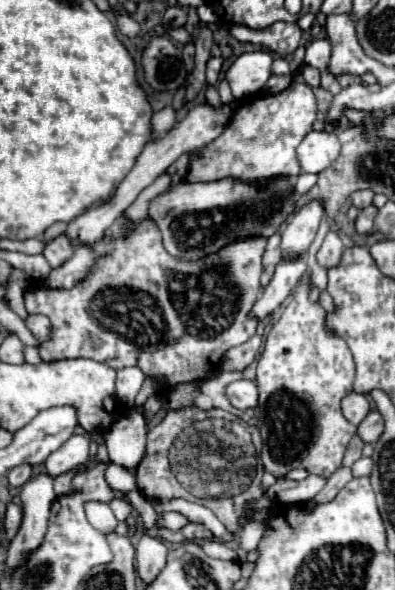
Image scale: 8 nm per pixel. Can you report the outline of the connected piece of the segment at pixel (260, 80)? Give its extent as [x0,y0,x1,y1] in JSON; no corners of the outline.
[226,51,272,99]

